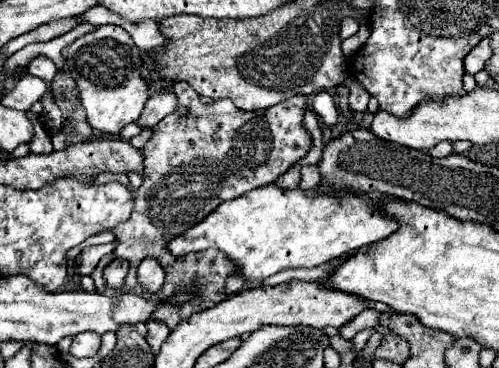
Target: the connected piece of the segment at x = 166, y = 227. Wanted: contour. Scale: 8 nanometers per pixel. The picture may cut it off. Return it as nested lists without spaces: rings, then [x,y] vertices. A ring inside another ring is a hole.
[[[184,81],[176,83],[172,87],[172,91],[178,95],[176,111],[170,113],[168,117],[164,117],[154,127],[152,139],[142,149],[142,153],[144,153],[144,183],[140,185],[140,189],[132,189],[132,195],[134,195],[132,215],[128,221],[116,225],[111,230],[120,244],[116,247],[114,254],[106,255],[99,261],[92,273],[96,289],[104,295],[112,289],[104,285],[103,270],[115,258],[114,255],[120,259],[128,259],[130,265],[134,265],[134,267],[130,267],[134,271],[128,273],[128,279],[122,287],[122,293],[126,293],[126,291],[138,293],[140,289],[138,289],[134,277],[136,277],[136,265],[144,257],[158,257],[162,245],[166,245],[172,237],[182,235],[186,229],[190,229],[202,217],[206,217],[212,209],[216,209],[222,201],[240,197],[240,195],[244,195],[256,187],[274,183],[276,177],[280,177],[290,165],[294,165],[298,159],[302,159],[308,153],[308,149],[312,147],[312,141],[310,141],[310,137],[302,125],[304,111],[308,107],[307,96],[296,95],[274,105],[272,109],[262,109],[256,113],[244,113],[244,111],[236,109],[236,105],[232,105],[232,101],[224,101],[224,99],[214,101],[210,105],[202,103],[200,95],[190,85],[184,85]],[[184,107],[190,109],[188,117],[182,117]]]

